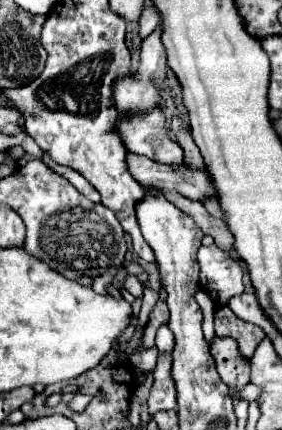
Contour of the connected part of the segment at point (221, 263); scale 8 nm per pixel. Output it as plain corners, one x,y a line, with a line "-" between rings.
201,247
197,253
201,265
201,287
217,301
227,303
233,295
243,293
243,267
219,247

